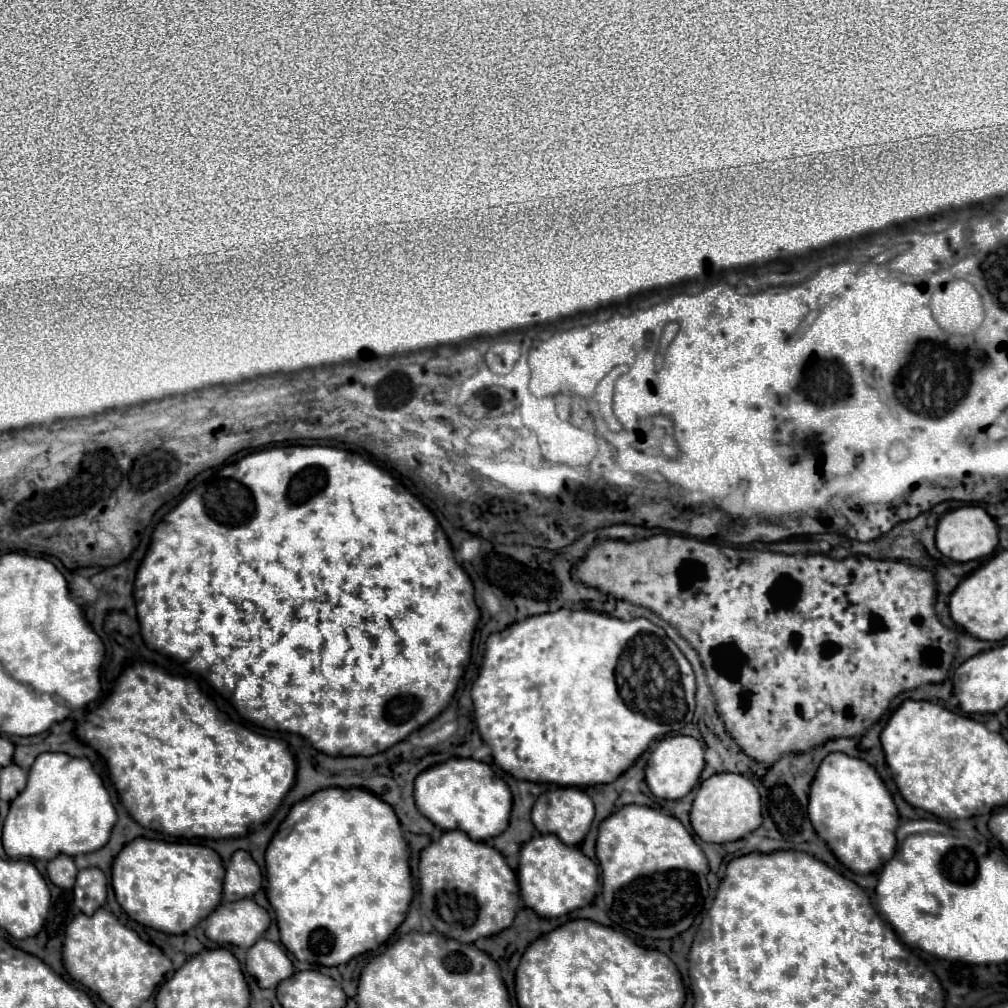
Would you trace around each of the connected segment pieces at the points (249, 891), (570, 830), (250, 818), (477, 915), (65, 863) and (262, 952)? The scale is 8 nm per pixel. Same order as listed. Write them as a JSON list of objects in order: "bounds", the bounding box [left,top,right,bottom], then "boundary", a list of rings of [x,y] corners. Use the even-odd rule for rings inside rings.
[{"bounds":[223,850,263,900],"boundary":[[[237,850],[225,866],[223,880],[223,898],[225,900],[241,900],[245,896],[253,896],[263,884],[263,874],[257,862],[249,852]]]},{"bounds":[531,788,595,846],"boundary":[[[551,788],[551,790],[543,792],[537,798],[537,802],[533,806],[533,814],[531,814],[533,824],[541,834],[555,834],[569,846],[579,846],[583,842],[583,838],[589,832],[589,826],[593,822],[593,816],[595,816],[593,800],[579,788]]]},{"bounds":[75,662,295,840],"boundary":[[[147,662],[127,666],[115,680],[105,702],[75,722],[75,732],[105,758],[121,804],[135,822],[175,838],[201,836],[219,840],[245,836],[253,824],[259,828],[269,820],[295,782],[295,760],[285,742],[255,734],[247,728],[243,732],[241,724],[217,710],[195,680],[153,670]]]},{"bounds":[419,830,519,944],"boundary":[[[461,830],[445,832],[437,842],[431,842],[427,850],[421,850],[419,858],[419,886],[421,886],[421,912],[431,920],[433,928],[463,944],[473,944],[479,938],[487,938],[499,934],[501,930],[509,928],[517,904],[519,904],[519,884],[515,872],[507,866],[501,852],[485,842],[475,842]]]},{"bounds":[47,856,77,888],"boundary":[[[55,856],[47,864],[47,878],[59,888],[73,888],[77,868],[71,856]]]},{"bounds":[245,938,293,988],"boundary":[[[259,938],[247,950],[245,966],[261,988],[275,988],[281,980],[293,974],[293,964],[285,950],[267,938]]]}]

